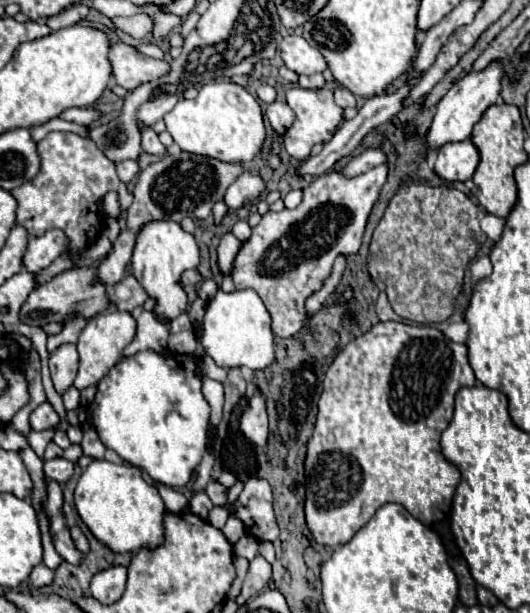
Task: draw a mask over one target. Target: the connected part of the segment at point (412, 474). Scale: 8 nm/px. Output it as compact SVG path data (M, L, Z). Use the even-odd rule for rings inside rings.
M385 321L377 323L367 331L365 335L353 339L331 363L327 369L325 381L323 381L323 393L319 399L319 413L317 413L317 423L313 437L309 439L307 445L307 459L305 459L305 475L307 475L307 501L305 501L305 515L307 515L307 525L319 545L343 545L347 543L373 515L375 511L385 505L385 503L399 503L403 505L415 519L421 519L425 525L433 525L435 521L445 519L445 515L451 511L451 501L455 495L455 489L459 485L461 473L453 463L449 463L439 447L439 437L443 429L449 425L453 417L453 397L461 387L473 387L477 383L477 377L467 361L467 347L453 343L447 339L439 329L429 327L429 325L409 325L409 323L397 323L397 321Z

